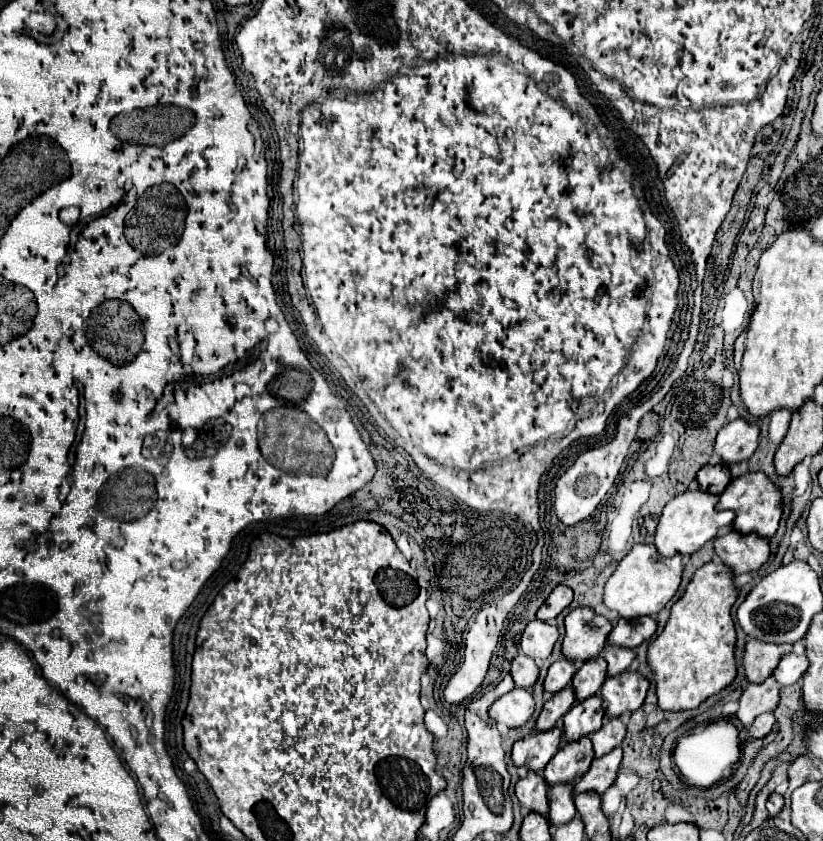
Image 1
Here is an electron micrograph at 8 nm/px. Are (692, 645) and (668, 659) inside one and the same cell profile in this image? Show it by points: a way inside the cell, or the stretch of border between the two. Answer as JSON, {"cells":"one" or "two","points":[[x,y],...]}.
{"cells":"one","points":[[680,651]]}

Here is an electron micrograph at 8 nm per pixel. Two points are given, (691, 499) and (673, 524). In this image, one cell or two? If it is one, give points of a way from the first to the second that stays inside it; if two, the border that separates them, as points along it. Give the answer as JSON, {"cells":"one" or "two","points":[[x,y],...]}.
{"cells":"one","points":[[684,510]]}

